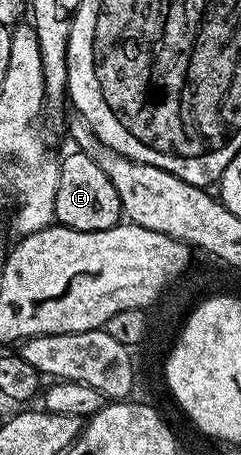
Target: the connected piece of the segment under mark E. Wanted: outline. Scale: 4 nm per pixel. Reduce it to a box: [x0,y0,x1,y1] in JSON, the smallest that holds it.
[55,152,122,232]

